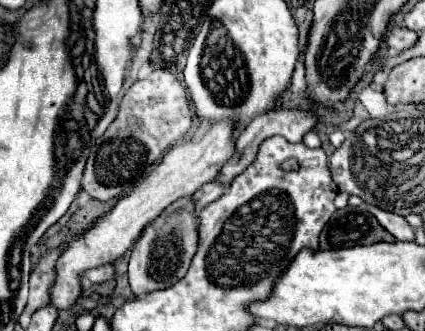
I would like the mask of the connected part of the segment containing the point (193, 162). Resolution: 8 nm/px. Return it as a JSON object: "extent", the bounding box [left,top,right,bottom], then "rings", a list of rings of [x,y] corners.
{"extent":[51,120,235,310],"rings":[[[219,120],[197,140],[185,140],[175,144],[155,166],[155,170],[147,174],[139,182],[139,186],[131,190],[129,196],[123,196],[107,216],[99,218],[95,226],[91,226],[83,236],[67,242],[69,248],[65,248],[65,252],[57,260],[57,284],[51,288],[51,304],[61,310],[73,306],[81,294],[79,286],[81,272],[103,264],[111,264],[119,256],[123,256],[151,220],[155,220],[167,206],[171,206],[179,198],[191,196],[203,184],[213,182],[219,176],[223,164],[229,162],[233,154],[235,154],[235,132],[229,120]]]}

